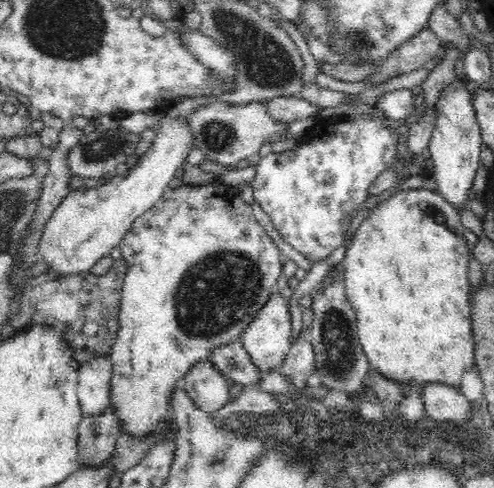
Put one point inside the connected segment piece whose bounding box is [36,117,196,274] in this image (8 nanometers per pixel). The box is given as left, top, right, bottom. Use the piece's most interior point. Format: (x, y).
(93, 219)

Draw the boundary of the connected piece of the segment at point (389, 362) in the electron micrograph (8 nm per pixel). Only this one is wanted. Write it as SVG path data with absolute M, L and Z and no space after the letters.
M424 188L406 189L392 194L387 200L376 204L350 239L343 260L339 263L344 269L342 279L346 287L346 297L352 309L356 312L358 341L362 343L362 349L370 362L371 368L382 376L397 382L398 384L446 384L459 389L462 384L462 374L469 372L476 363L474 351L472 306L470 305L470 283L468 282L468 247L464 230L467 227L467 218L456 210L454 205L445 202L442 195Z

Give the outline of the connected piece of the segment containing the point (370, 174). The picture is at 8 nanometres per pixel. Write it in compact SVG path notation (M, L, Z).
M374 105L376 110L376 115L371 116L369 114L363 114L359 118L355 119L343 119L343 120L333 120L324 119L317 117L315 124L311 126L300 138L297 138L298 146L292 148L292 150L283 153L270 152L267 156L262 158L254 159L253 161L247 160L244 165L252 162L252 165L256 167L256 176L254 176L253 182L253 198L258 201L258 204L263 208L264 212L270 216L273 222L274 228L278 231L280 236L288 244L291 244L300 254L303 254L310 260L310 262L315 263L317 261L324 260L327 256L330 256L336 248L341 247L344 242L344 236L346 236L346 231L350 228L350 223L352 219L356 216L356 210L358 211L365 200L369 197L368 189L372 186L372 183L381 172L388 170L394 164L396 160L400 158L396 151L396 146L398 146L398 134L390 127L384 125L384 121L388 118L385 117L383 112Z

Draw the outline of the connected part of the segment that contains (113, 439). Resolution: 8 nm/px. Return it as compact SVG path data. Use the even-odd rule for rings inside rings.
M111 402L104 414L83 417L79 426L78 462L84 466L106 464L123 433Z

